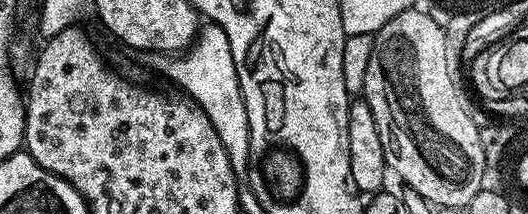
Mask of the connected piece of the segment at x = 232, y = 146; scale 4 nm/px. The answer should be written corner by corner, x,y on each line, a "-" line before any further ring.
212,23
200,26
192,45
180,55
170,56
168,53
141,53
139,59
153,69
162,69
178,85
180,92
188,100
205,112
211,119
211,127
215,127
215,135
219,135
219,143
227,151
227,159
235,167
248,162
249,156
249,120
247,107
243,103
243,95
239,87
239,75
235,71
235,59
231,59
231,43
223,31
223,27

